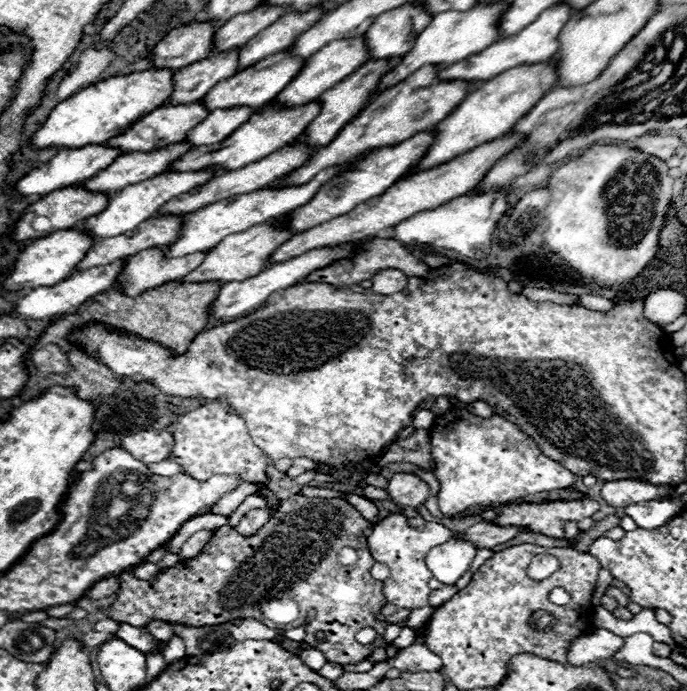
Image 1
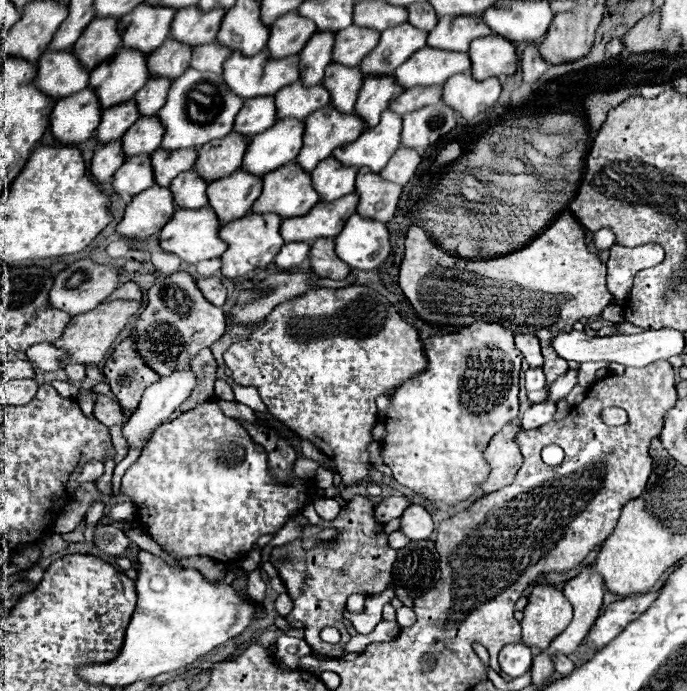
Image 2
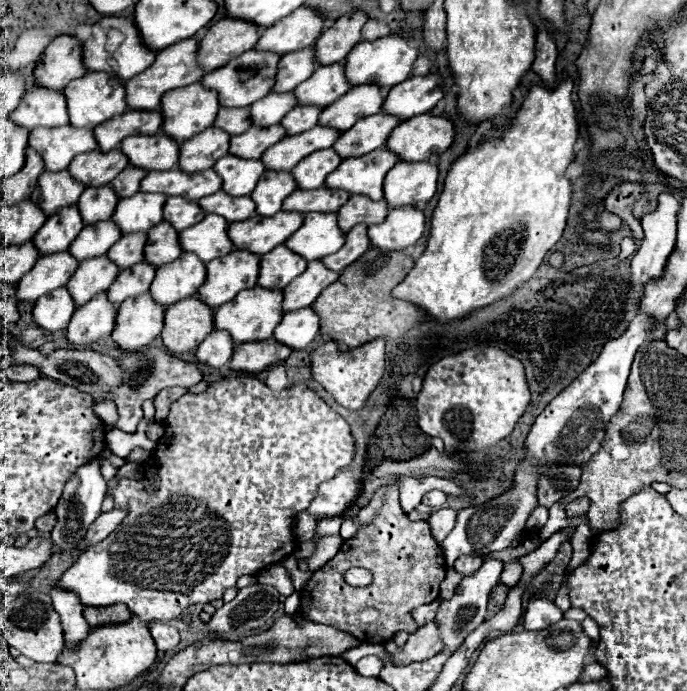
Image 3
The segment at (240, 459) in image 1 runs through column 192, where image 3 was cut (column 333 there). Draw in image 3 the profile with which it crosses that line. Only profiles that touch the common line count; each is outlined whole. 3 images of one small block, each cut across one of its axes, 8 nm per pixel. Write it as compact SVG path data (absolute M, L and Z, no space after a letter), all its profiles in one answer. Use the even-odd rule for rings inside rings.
M228 374L226 378L222 378L220 382L214 382L208 386L206 392L200 394L184 394L182 398L178 398L168 412L168 422L164 422L164 436L158 440L158 446L152 454L154 466L156 466L156 476L158 480L156 490L154 492L146 492L146 486L152 482L150 476L144 476L140 480L130 480L130 478L122 478L118 482L118 486L110 492L112 500L114 500L114 508L124 508L128 514L124 518L124 522L100 544L88 548L74 566L70 566L64 576L60 578L60 586L64 590L72 590L78 594L78 598L82 600L82 606L110 606L116 602L126 604L132 614L140 616L142 622L152 622L152 620L172 620L178 618L182 614L182 610L186 610L192 604L208 604L210 600L218 600L222 598L224 590L230 586L236 586L236 580L240 576L246 574L256 574L260 568L266 568L272 562L278 562L282 558L286 558L288 554L292 554L294 546L296 546L296 538L292 534L292 526L294 526L294 518L304 512L312 498L316 496L316 490L320 486L320 482L326 482L328 478L334 478L342 468L346 468L354 454L356 454L356 446L354 446L354 438L350 434L350 426L346 424L346 420L336 414L314 390L310 390L306 384L292 384L290 388L282 390L282 392L272 392L264 382L260 382L258 378L250 378L250 376L242 376L242 374Z

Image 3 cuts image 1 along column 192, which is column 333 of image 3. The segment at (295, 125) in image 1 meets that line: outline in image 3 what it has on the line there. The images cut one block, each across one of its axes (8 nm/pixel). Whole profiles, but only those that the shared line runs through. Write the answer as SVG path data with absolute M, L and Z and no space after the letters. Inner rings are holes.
M316 150L316 154L310 154L292 170L298 188L302 190L316 190L324 186L324 180L330 172L334 172L340 166L342 158L334 150Z

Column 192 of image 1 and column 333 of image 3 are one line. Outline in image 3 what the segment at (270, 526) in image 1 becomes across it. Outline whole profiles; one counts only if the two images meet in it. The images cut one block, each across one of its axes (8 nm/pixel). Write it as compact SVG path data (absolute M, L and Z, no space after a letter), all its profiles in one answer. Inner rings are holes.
M372 476L364 478L360 498L356 498L356 506L352 506L352 510L348 510L348 514L344 514L344 518L354 520L358 510L364 508L372 500L376 490L380 490L382 486L386 486L386 490L384 490L384 506L380 508L380 514L376 514L376 518L370 522L370 526L360 526L356 536L350 538L348 542L344 542L340 546L340 552L330 562L326 562L320 570L316 570L312 574L308 584L300 590L300 608L298 608L298 612L306 620L334 626L338 630L344 630L344 632L356 636L362 642L370 642L370 644L384 644L384 642L392 640L396 636L396 632L414 634L418 630L418 626L416 626L414 618L410 616L410 612L422 604L434 602L440 592L440 582L446 578L446 562L442 556L442 548L432 538L428 522L424 522L424 520L412 522L406 516L406 512L400 510L396 476L392 476L392 478L372 478ZM354 566L370 570L374 574L374 584L370 584L368 588L348 586L344 582L344 572Z

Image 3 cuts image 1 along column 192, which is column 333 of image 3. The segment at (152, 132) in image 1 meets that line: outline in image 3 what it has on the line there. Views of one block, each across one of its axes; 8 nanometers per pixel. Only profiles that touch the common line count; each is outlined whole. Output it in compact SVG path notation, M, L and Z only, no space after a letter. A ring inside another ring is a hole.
M354 86L348 94L344 94L344 98L338 98L332 106L322 110L318 124L346 132L360 118L378 114L382 104L384 98L380 86Z

